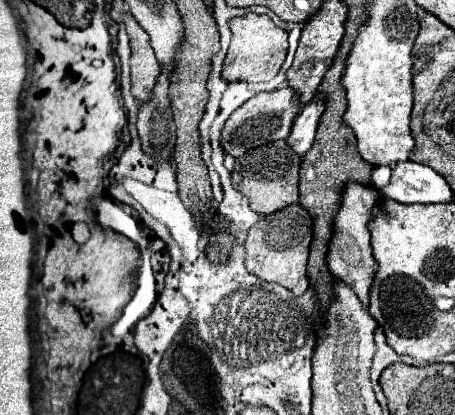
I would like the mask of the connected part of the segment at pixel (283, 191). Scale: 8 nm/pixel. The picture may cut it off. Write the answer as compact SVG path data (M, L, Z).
M285 141L267 143L237 157L233 169L233 185L237 191L249 197L253 211L269 215L291 203L299 203L299 191L297 191L299 167L301 167L301 157Z

